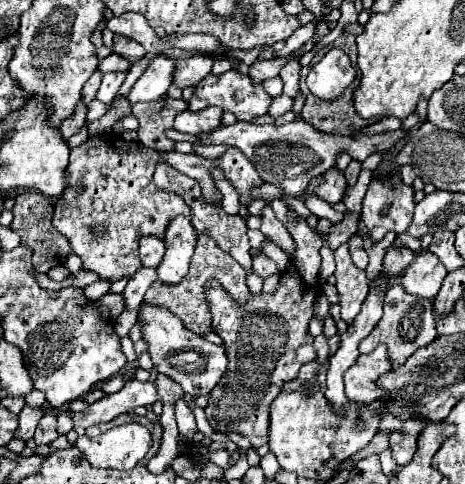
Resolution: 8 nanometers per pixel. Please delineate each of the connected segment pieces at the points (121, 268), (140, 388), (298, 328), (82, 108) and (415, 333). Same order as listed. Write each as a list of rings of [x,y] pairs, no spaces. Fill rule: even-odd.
[[[115,134],[89,138],[87,142],[71,150],[69,188],[61,194],[61,200],[55,204],[55,218],[53,218],[53,226],[63,236],[67,236],[71,250],[83,260],[83,270],[91,270],[99,274],[101,280],[107,282],[115,282],[125,276],[131,278],[141,268],[137,252],[139,238],[147,234],[163,238],[173,216],[177,214],[183,214],[187,218],[191,216],[191,208],[179,196],[161,192],[153,184],[153,172],[157,162],[167,162],[175,170],[185,172],[185,175],[196,180],[203,190],[205,200],[217,206],[223,202],[223,194],[219,192],[211,176],[211,170],[215,166],[223,170],[223,176],[237,190],[241,206],[249,206],[255,200],[251,188],[261,186],[261,176],[257,174],[255,166],[235,146],[229,146],[227,152],[221,154],[219,158],[205,158],[199,154],[179,154],[179,152],[161,154],[145,146],[137,148],[137,142],[125,142],[121,136]],[[79,180],[85,184],[83,194],[77,194]]]
[[[129,380],[119,392],[107,394],[99,402],[93,402],[87,410],[73,414],[73,422],[75,422],[75,426],[89,428],[93,424],[109,422],[119,414],[129,414],[137,406],[155,404],[157,400],[159,400],[159,392],[151,380],[147,380],[147,382]]]
[[[281,198],[271,200],[271,208],[275,210],[275,216],[287,226],[297,244],[291,264],[281,276],[277,292],[269,296],[251,296],[247,304],[239,306],[219,286],[219,282],[211,280],[205,288],[213,314],[213,332],[223,338],[231,366],[231,370],[227,370],[221,382],[211,390],[205,416],[213,430],[237,432],[249,438],[255,448],[267,444],[269,406],[285,380],[289,382],[297,378],[301,364],[315,360],[313,336],[307,334],[307,322],[313,318],[313,302],[315,294],[319,294],[319,248],[323,244],[321,236],[305,220],[299,220],[297,226],[287,224],[287,204]]]
[[[79,102],[75,114],[61,124],[61,128],[59,128],[59,130],[61,130],[61,136],[63,136],[63,138],[71,138],[73,134],[77,134],[77,132],[85,126],[85,122],[87,122],[85,116],[87,116],[87,106],[85,106],[83,102]]]
[[[399,284],[391,286],[385,292],[385,306],[383,308],[385,308],[383,318],[379,320],[375,330],[359,344],[359,350],[361,350],[361,354],[369,354],[379,344],[385,344],[387,354],[389,354],[389,362],[391,362],[391,370],[393,370],[393,368],[401,366],[417,348],[427,346],[429,342],[433,342],[437,338],[435,314],[433,314],[433,302],[431,300],[407,294]],[[403,324],[405,324],[405,328],[403,328]]]

